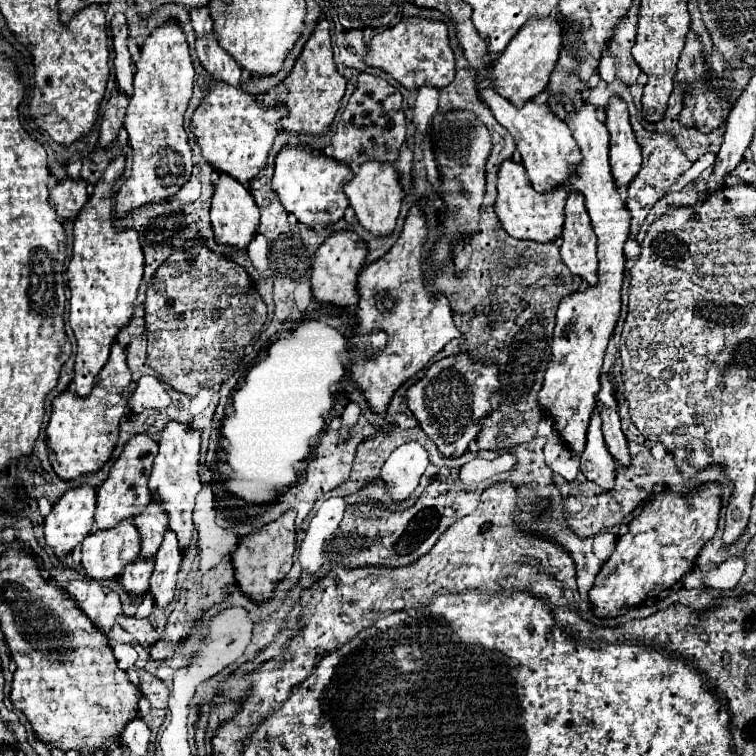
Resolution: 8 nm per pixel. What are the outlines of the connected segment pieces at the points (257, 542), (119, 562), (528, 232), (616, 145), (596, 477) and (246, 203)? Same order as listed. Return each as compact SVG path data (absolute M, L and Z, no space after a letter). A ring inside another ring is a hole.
M288 511L282 515L278 521L264 525L260 531L244 537L238 545L238 549L232 555L232 565L234 565L234 579L238 583L238 589L250 597L254 603L264 603L274 597L276 583L282 581L290 567L292 567L292 555L294 555L294 519L296 513Z
M132 521L88 535L82 543L82 565L92 579L118 579L126 563L140 557L140 535Z
M504 161L498 173L498 199L494 205L494 211L502 223L502 227L514 237L514 239L530 239L538 243L548 243L560 237L562 223L564 223L564 201L568 193L564 187L556 187L556 191L538 193L530 187L530 181L526 179L526 171L520 163Z
M612 97L606 109L606 127L610 131L610 167L616 187L630 185L640 171L642 153L628 121L628 107L620 97Z
M594 413L590 419L590 427L588 427L586 449L580 455L580 471L584 473L584 477L588 481L594 481L604 491L610 491L610 487L614 487L614 479L616 479L616 463L614 463L612 455L606 451L606 443L604 443L600 425L602 425L600 415Z
M220 173L220 183L214 189L214 197L212 197L212 209L210 209L210 219L212 219L212 229L214 229L214 239L220 245L230 245L236 249L246 249L252 241L252 237L258 233L258 221L260 221L260 213L258 213L258 205L254 203L250 191L238 183L236 179L232 179L226 173Z

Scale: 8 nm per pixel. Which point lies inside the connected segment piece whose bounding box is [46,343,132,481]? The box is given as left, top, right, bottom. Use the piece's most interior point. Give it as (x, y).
(82, 433)

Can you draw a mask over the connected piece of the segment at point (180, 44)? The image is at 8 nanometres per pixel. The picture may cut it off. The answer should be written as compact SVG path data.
M174 21L164 23L158 27L144 43L140 61L136 63L136 77L134 77L134 95L130 97L128 115L126 115L126 131L130 139L130 147L134 153L134 165L132 173L124 183L120 185L120 191L116 195L116 215L126 217L138 207L150 205L150 203L162 203L166 199L172 199L180 187L190 179L192 175L192 151L188 145L188 137L184 131L184 113L188 107L188 101L192 97L192 81L194 81L194 67L188 53L186 35L182 33L182 27Z

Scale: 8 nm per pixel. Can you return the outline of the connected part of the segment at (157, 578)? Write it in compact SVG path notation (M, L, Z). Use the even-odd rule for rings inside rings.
M168 529L162 547L156 555L156 567L150 579L150 595L158 609L166 609L174 601L176 593L176 573L180 569L182 555L178 551L178 539Z

